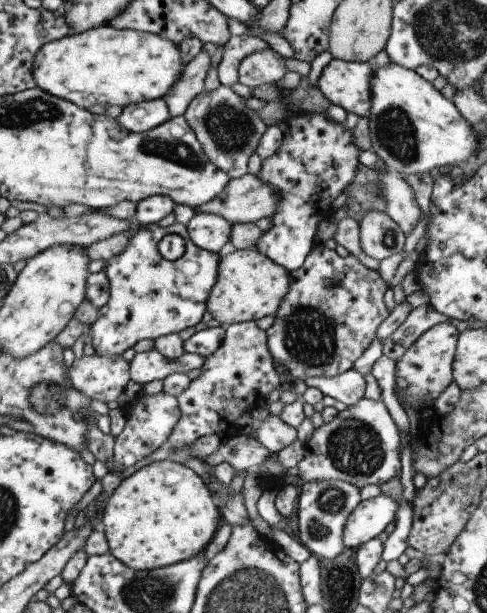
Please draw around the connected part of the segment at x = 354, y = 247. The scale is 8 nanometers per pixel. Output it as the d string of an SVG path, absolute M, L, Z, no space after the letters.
M347 216L337 221L337 230L332 238L337 245L342 245L349 254L357 256L365 266L378 271L381 268L381 262L365 254L365 250L361 248L359 234L361 234L359 223Z

